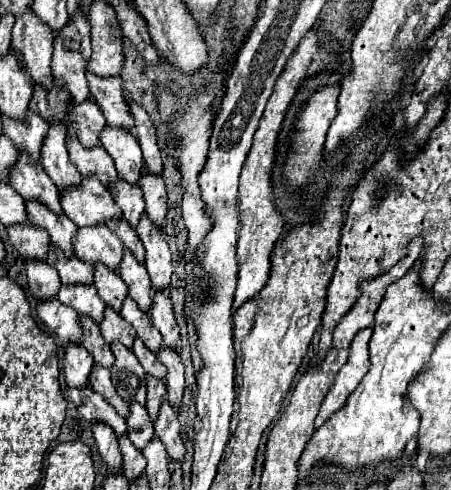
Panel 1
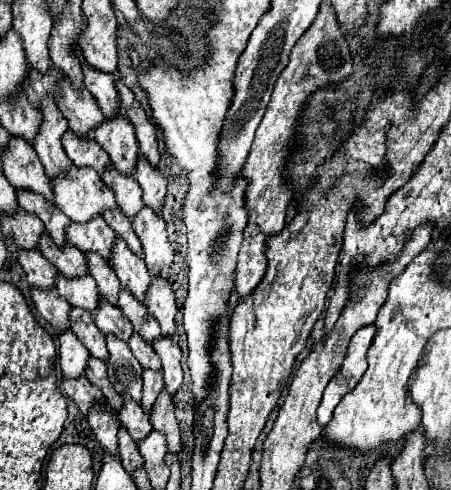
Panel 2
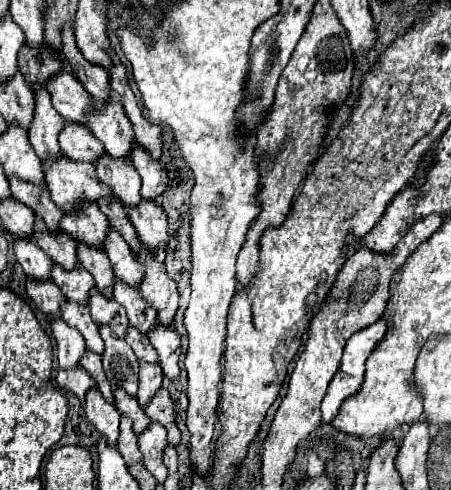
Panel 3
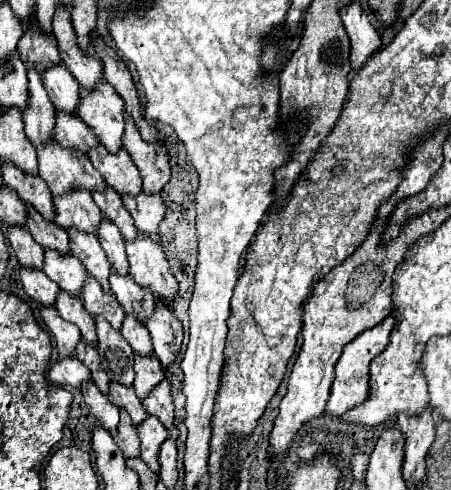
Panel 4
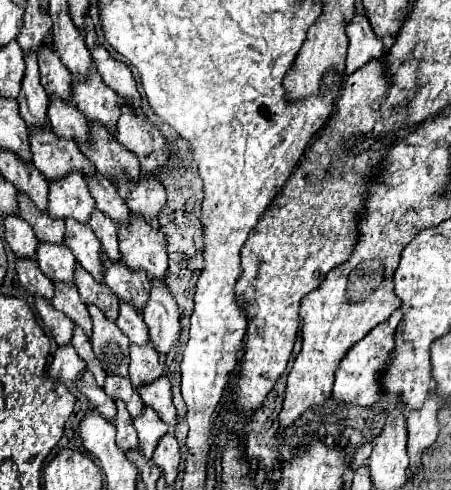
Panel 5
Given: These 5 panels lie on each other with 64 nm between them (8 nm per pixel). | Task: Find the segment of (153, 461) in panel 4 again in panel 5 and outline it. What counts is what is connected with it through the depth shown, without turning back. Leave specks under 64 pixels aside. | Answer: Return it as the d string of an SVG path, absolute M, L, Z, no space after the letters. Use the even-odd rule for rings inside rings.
M144 408L144 412L134 418L134 426L136 426L136 432L138 432L138 438L140 438L140 448L142 448L142 454L148 462L152 462L152 454L154 454L154 448L158 444L158 440L168 432L168 426L158 418L156 412L152 412L152 408Z

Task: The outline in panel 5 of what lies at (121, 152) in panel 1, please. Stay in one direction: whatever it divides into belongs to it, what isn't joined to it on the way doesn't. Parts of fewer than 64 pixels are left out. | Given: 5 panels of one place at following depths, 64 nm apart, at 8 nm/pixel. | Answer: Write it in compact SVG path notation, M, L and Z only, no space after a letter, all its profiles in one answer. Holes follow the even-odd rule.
M92 72L86 82L74 80L74 106L86 116L88 122L100 122L116 140L116 122L122 114L120 96L112 88L108 88L98 72Z

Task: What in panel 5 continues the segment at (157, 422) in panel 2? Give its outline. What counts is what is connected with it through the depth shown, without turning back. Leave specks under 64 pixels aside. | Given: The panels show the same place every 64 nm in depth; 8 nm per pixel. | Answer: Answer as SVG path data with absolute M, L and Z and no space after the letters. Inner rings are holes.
M162 376L160 380L146 384L144 388L138 390L140 398L144 400L146 406L158 412L158 416L170 426L176 426L176 408L172 404L172 392L170 392L170 380L168 376Z

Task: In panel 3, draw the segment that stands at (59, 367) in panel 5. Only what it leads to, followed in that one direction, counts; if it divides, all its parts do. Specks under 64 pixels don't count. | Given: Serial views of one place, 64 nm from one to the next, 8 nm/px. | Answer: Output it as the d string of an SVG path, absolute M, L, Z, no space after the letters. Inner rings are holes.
M78 368L76 372L58 370L56 382L58 382L58 386L60 386L62 390L74 394L74 396L80 400L82 406L86 404L86 392L92 390L92 388L96 388L96 386L92 384L92 378L88 376L88 372L84 372L84 368Z

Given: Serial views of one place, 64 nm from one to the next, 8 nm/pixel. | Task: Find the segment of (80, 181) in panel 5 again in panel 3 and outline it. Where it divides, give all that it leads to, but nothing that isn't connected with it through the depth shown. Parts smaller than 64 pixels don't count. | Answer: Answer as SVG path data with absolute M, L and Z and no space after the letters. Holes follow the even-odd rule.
M88 204L88 208L80 212L80 216L64 216L64 220L60 222L60 228L76 242L102 250L110 224L96 204Z

